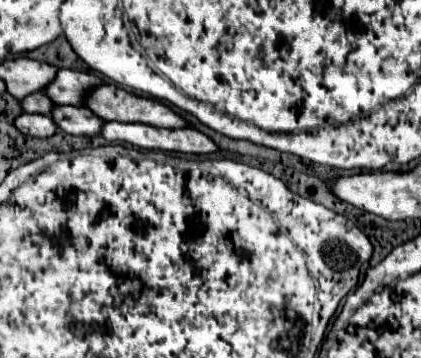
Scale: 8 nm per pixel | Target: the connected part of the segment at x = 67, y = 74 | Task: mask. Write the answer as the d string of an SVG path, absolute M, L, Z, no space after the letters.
M62 68L62 70L58 70L58 76L54 78L54 82L44 90L44 94L50 96L50 100L54 100L54 104L84 106L82 104L82 100L86 100L84 92L90 88L96 88L98 84L104 84L104 80L94 74Z

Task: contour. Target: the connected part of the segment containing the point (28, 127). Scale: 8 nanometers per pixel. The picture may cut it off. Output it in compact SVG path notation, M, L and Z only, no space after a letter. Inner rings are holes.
M22 114L14 124L20 132L34 138L50 138L58 132L58 126L54 124L54 120L42 114Z

